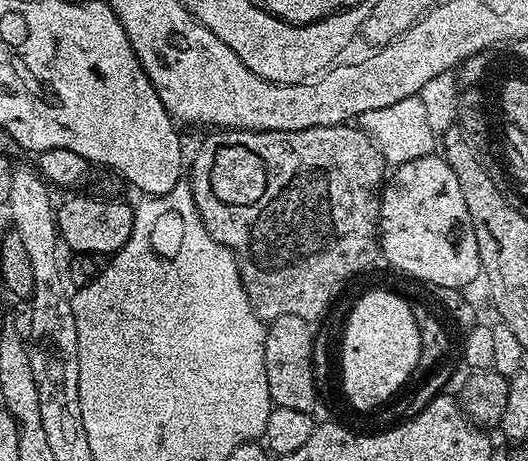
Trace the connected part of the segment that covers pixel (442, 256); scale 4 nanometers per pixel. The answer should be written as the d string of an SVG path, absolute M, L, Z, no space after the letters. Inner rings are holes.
M433 153L426 157L418 157L414 161L406 161L399 164L395 168L396 171L387 176L386 182L382 187L382 194L380 196L380 225L378 228L378 247L382 252L382 259L385 259L392 267L397 267L404 275L409 275L412 279L421 279L421 284L434 284L438 286L448 286L457 289L464 289L468 282L471 281L475 275L481 274L480 258L478 257L478 241L470 233L464 233L456 239L456 223L461 225L467 224L468 214L466 213L466 200L462 197L462 185L458 185L458 177L454 177L454 173L450 169L450 165L439 154Z

